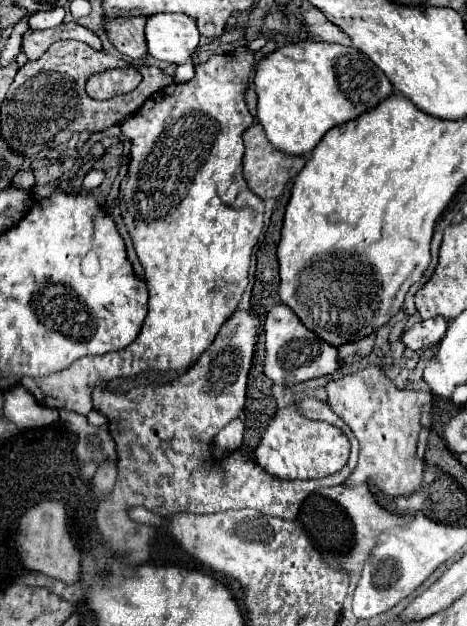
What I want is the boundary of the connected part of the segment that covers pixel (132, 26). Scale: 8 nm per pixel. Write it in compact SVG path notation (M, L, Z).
M116 18L116 20L104 20L104 28L108 32L110 42L128 58L144 60L148 54L146 38L144 38L144 26L146 18Z

